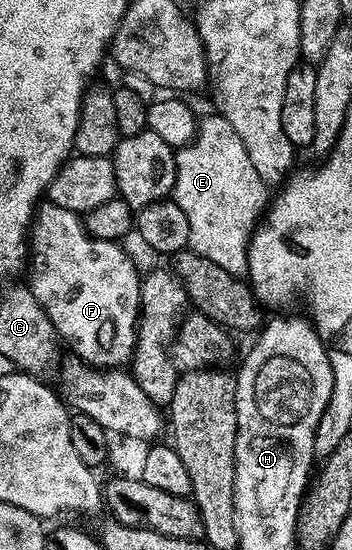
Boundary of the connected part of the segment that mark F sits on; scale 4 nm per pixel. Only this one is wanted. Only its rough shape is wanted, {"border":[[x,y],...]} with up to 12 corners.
{"border":[[38,203],[28,287],[97,368],[128,365],[113,272],[137,268],[78,213]]}

